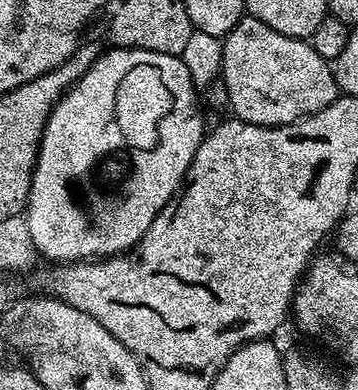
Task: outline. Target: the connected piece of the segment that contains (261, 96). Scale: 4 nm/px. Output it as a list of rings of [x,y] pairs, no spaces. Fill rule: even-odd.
[[[243,17],[222,39],[220,83],[226,86],[233,118],[261,127],[294,123],[332,105],[340,92],[331,64],[309,41],[284,37],[259,19]]]

